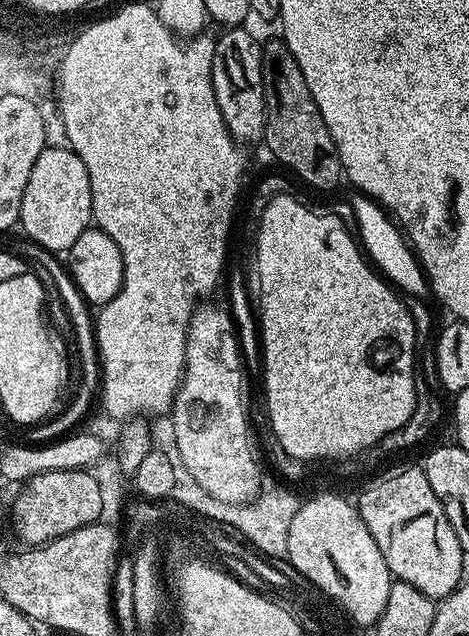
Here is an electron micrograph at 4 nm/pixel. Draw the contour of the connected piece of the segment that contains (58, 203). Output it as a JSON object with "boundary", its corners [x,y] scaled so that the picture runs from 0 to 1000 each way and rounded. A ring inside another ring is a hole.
{"boundary":[[[98,231],[64,269],[64,283],[55,286],[55,307],[47,307],[41,358],[68,379],[79,379],[87,393],[122,401],[134,399],[166,369],[190,360],[196,347],[196,308],[192,281],[175,250],[143,231],[111,234]]]}

